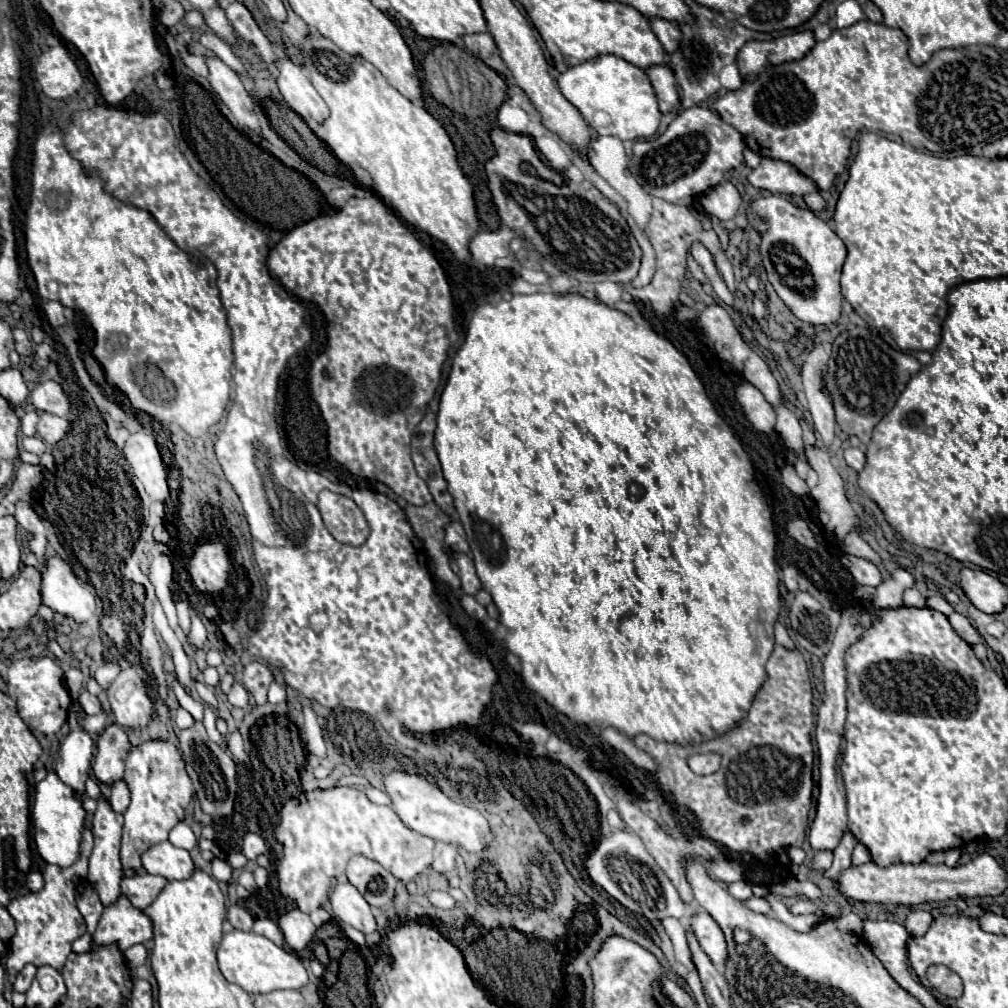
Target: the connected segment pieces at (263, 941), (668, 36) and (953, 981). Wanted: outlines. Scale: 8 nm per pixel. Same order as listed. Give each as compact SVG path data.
M233 929L231 933L223 935L223 941L217 949L217 963L229 983L239 985L251 995L269 993L275 989L301 989L307 983L307 971L295 953L285 951L263 935L239 929Z
M651 19L651 27L667 53L671 53L671 51L675 51L675 47L679 47L679 27L675 23L669 23L663 19Z
M931 965L927 971L931 985L945 997L959 997L963 993L963 983L955 971L945 965Z

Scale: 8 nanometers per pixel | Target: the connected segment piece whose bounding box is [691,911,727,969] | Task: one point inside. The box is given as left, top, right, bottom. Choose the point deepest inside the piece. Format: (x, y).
(712, 940)

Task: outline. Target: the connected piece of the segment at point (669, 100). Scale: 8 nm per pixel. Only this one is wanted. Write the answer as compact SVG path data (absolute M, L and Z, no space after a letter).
M653 65L647 69L647 75L651 79L651 85L655 89L655 95L659 99L661 113L671 113L681 107L677 79L673 71L667 65Z

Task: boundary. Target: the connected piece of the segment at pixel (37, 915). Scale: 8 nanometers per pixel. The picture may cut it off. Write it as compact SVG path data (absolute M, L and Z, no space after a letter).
M79 859L71 867L47 865L43 871L45 887L37 893L23 895L21 899L13 899L9 903L9 913L15 919L15 935L7 947L7 961L5 969L11 975L17 975L27 963L33 965L51 965L55 969L63 969L69 953L71 943L85 933L85 919L79 915L77 909L77 883L79 883Z

